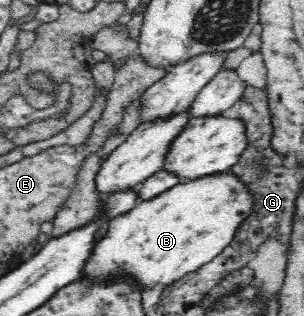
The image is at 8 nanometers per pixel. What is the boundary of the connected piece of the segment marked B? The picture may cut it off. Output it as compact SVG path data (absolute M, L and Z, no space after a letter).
M219 173L220 176L216 178L211 178L212 175L205 175L201 179L193 179L193 181L182 181L171 187L169 191L157 195L149 201L141 201L135 207L132 207L131 210L125 212L124 214L116 215L115 218L111 218L108 222L109 227L107 233L103 236L97 243L94 243L93 249L89 257L85 260L84 266L80 271L80 279L88 279L88 281L97 281L97 283L115 283L115 281L129 281L131 285L137 285L141 287L140 291L147 291L147 289L155 289L157 285L159 287L169 287L169 285L183 279L185 275L193 271L197 271L197 268L204 266L205 263L209 263L216 255L219 255L221 251L224 250L225 245L231 242L233 235L236 233L237 227L240 226L240 223L250 214L250 207L252 206L252 199L249 195L249 192L246 190L246 187L243 187L243 184L235 175L230 173Z

